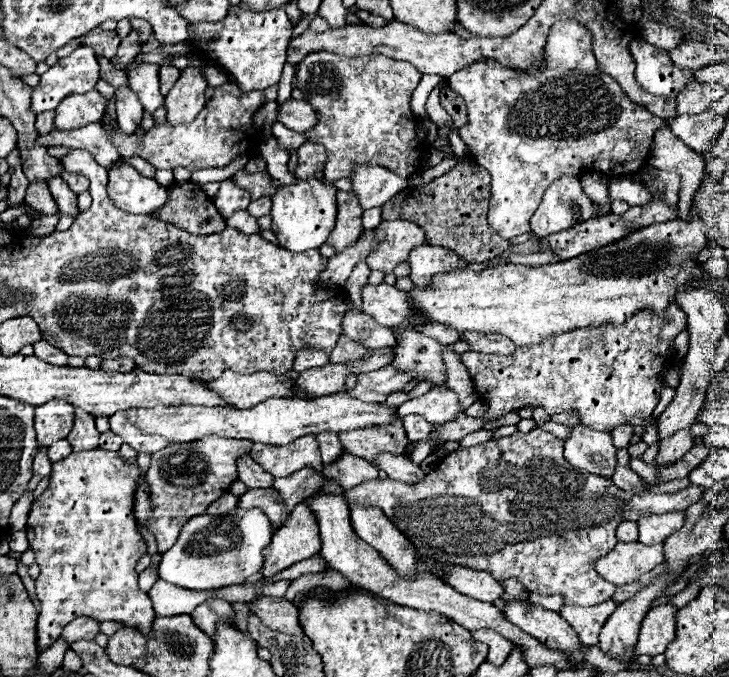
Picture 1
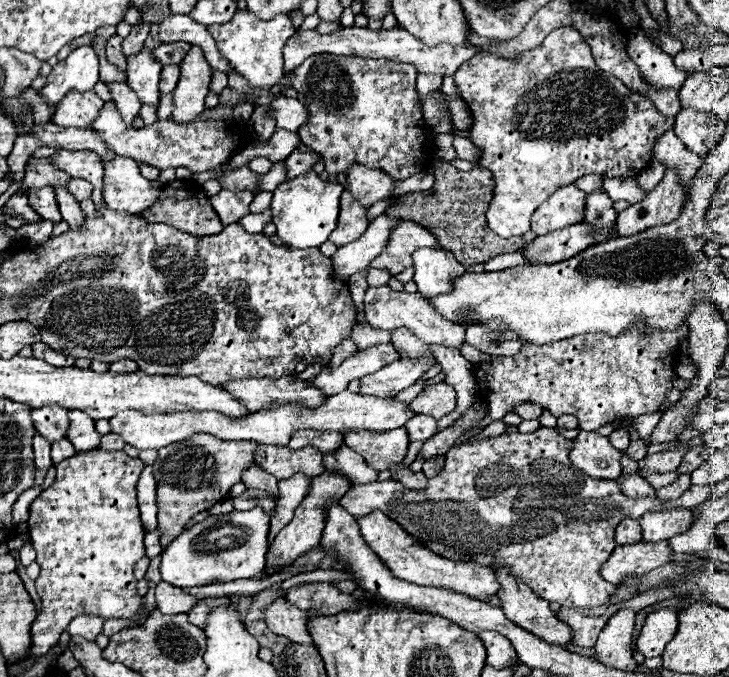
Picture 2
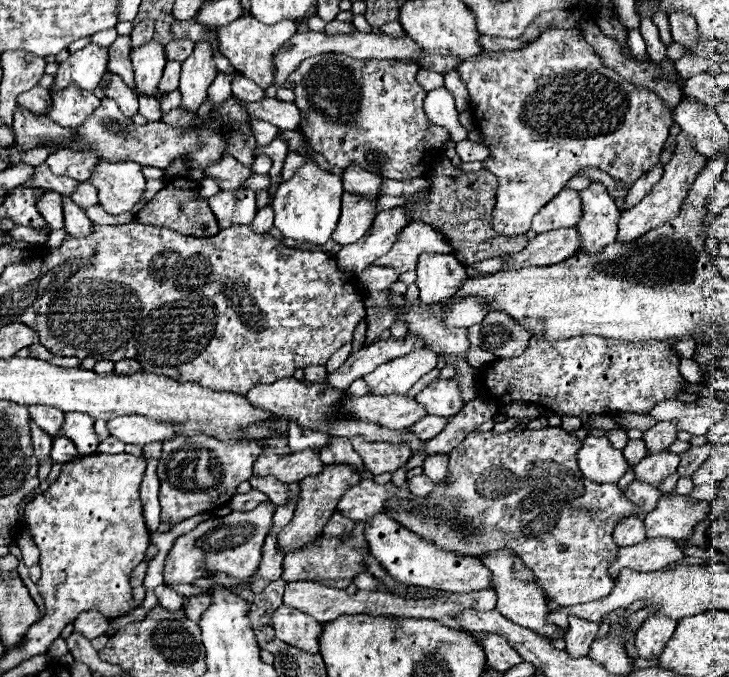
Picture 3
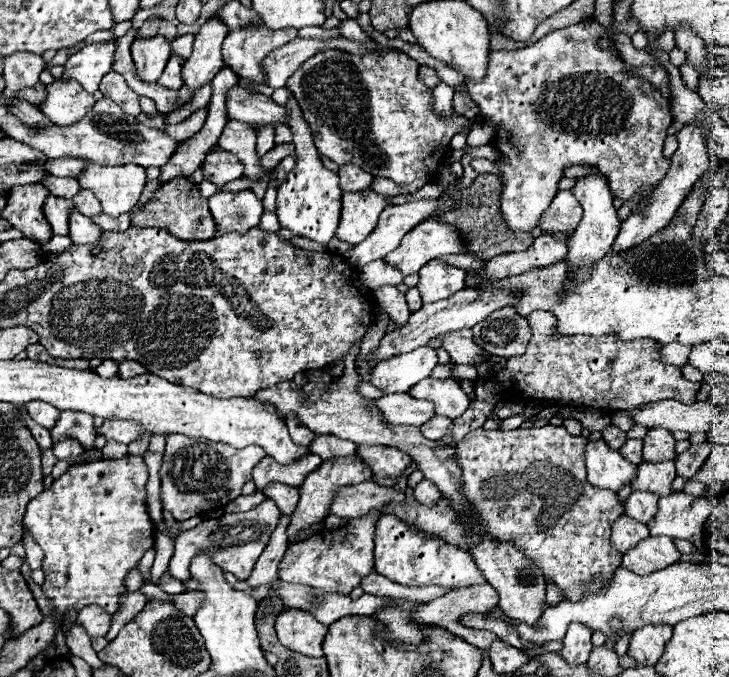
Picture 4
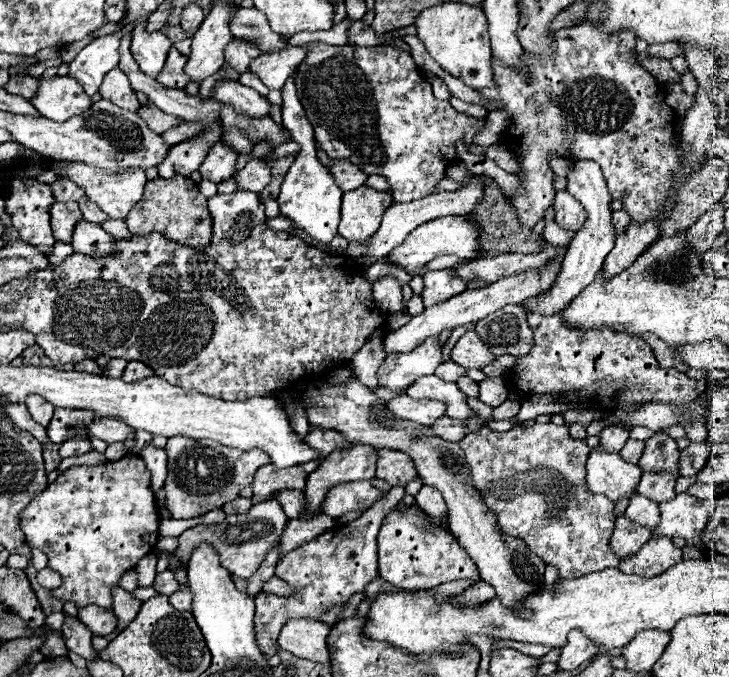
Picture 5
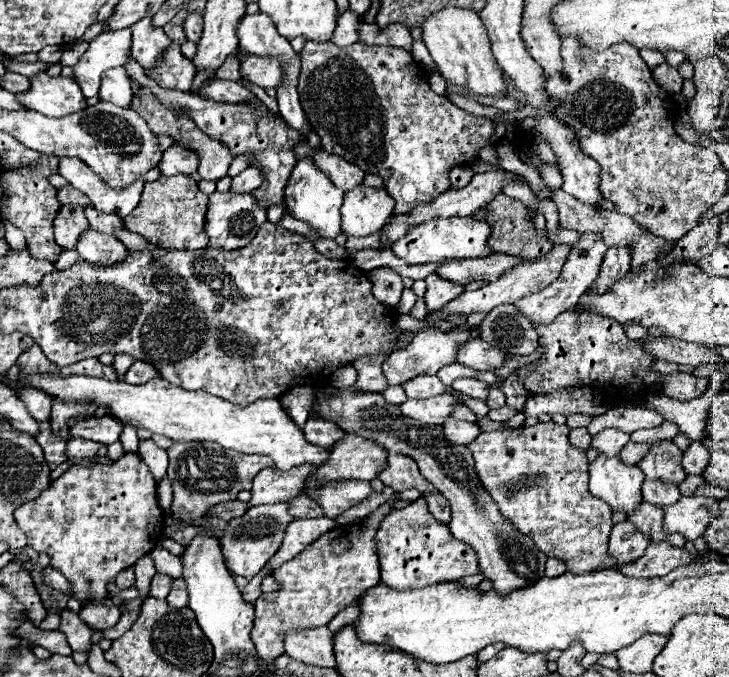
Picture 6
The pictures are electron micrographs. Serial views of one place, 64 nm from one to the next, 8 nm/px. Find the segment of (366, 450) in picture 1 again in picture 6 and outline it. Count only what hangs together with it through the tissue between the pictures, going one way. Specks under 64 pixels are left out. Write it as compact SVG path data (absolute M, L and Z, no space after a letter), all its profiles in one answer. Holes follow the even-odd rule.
M390 454L388 456L388 468L384 472L380 472L378 476L386 486L394 488L396 492L408 490L408 488L418 488L420 494L434 494L438 492L438 488L434 488L418 470L418 464L414 464L414 460L410 460L408 456L398 456L398 454Z

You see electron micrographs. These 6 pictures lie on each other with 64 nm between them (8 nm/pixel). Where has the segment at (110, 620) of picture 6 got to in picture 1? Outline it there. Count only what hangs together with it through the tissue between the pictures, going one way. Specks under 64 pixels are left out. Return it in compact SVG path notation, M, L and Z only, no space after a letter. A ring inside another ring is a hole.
M78 616L70 624L66 624L62 638L72 644L76 640L94 640L94 636L100 632L100 622L88 616Z

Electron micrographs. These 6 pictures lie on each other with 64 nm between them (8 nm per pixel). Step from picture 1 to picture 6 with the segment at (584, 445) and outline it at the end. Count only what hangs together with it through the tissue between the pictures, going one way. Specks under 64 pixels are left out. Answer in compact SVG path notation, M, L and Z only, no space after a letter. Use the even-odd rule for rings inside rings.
M596 456L590 466L590 492L606 500L612 512L636 512L642 500L644 474L638 466L626 466L618 458Z

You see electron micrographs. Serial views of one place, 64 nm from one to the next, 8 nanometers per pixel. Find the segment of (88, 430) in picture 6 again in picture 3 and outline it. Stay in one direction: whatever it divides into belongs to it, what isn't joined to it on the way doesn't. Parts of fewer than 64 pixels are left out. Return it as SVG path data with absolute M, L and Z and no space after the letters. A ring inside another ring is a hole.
M118 416L118 420L108 422L108 430L114 438L122 440L124 444L136 446L164 442L176 436L176 430L170 424L158 424L142 416Z

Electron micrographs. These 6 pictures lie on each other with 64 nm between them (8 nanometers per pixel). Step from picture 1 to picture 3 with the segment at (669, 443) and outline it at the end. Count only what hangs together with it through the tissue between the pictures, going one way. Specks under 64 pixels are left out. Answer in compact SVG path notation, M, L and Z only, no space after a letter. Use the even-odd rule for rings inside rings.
M664 452L658 456L646 456L642 462L634 466L636 480L658 486L662 480L666 480L670 474L676 472L678 462L680 462L680 456L672 452Z

